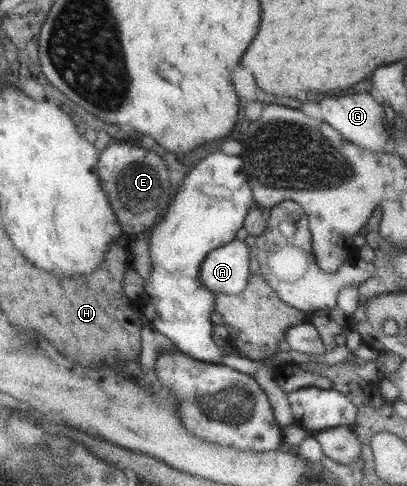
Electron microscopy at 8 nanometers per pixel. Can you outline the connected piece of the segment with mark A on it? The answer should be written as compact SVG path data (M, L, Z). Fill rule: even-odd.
M232 240L204 258L198 276L212 293L238 295L246 287L251 275L248 265L250 252L242 240Z

